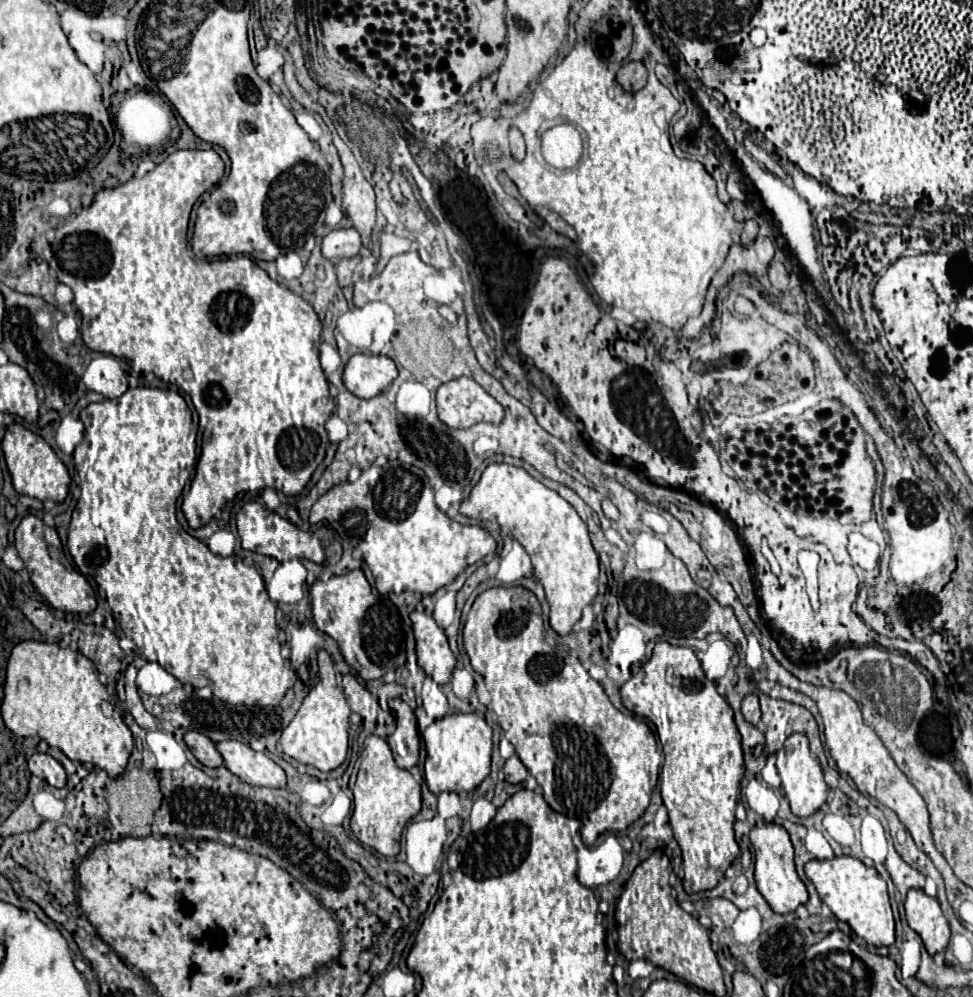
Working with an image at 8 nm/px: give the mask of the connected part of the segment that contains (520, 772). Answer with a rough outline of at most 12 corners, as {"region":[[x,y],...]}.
{"region":[[514,755],[504,765],[508,783],[516,785],[528,777],[526,767]]}

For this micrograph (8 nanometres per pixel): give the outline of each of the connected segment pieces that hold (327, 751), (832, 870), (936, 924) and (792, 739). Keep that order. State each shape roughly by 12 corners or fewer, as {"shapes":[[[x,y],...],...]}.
{"shapes":[[[332,657],[282,731],[282,751],[320,771],[348,753],[350,705]],[[854,857],[804,867],[868,945],[894,943],[886,881]],[[910,889],[906,921],[928,955],[944,953],[951,930],[940,903]],[[806,735],[776,753],[792,813],[814,815],[828,799],[820,763]]]}

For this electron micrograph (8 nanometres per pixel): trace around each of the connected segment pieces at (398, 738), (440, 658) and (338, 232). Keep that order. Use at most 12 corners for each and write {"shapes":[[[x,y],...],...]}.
{"shapes":[[[399,698],[388,705],[396,731],[388,737],[396,765],[418,763],[420,732],[414,710]],[[412,611],[418,665],[438,685],[456,667],[442,627]],[[334,229],[322,241],[330,261],[354,257],[360,247],[356,229]]]}

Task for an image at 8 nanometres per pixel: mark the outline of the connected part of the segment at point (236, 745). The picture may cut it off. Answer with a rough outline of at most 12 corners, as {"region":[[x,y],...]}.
{"region":[[240,741],[216,745],[224,765],[244,783],[286,787],[268,755]]}

